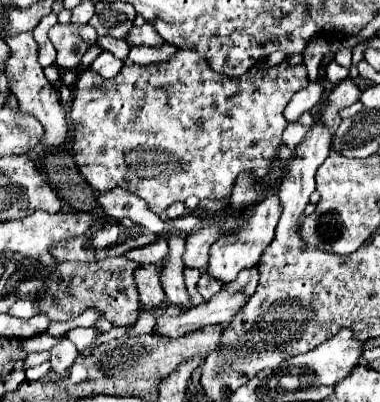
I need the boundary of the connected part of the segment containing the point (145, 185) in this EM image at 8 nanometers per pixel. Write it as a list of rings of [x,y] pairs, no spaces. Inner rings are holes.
[[[178,49],[176,55],[170,61],[158,63],[158,65],[136,65],[132,61],[124,61],[124,67],[120,69],[120,73],[114,79],[104,79],[102,75],[86,69],[78,75],[78,81],[74,85],[74,97],[72,97],[72,111],[70,111],[70,119],[72,119],[72,133],[74,133],[74,141],[72,141],[72,153],[74,153],[74,161],[80,169],[80,173],[86,177],[86,181],[96,189],[96,191],[106,191],[112,187],[124,187],[132,193],[136,193],[138,197],[142,197],[148,207],[158,215],[164,209],[168,209],[172,203],[176,201],[186,201],[190,195],[196,195],[200,199],[222,199],[222,197],[230,197],[232,193],[232,185],[238,177],[238,173],[242,171],[254,171],[258,177],[268,175],[268,165],[272,155],[276,153],[276,145],[282,143],[282,131],[286,129],[288,121],[284,117],[284,107],[288,105],[288,101],[292,99],[292,95],[300,89],[304,89],[308,85],[308,73],[304,65],[274,65],[270,69],[260,69],[260,71],[248,71],[242,77],[228,77],[224,73],[216,73],[214,69],[210,69],[210,65],[192,49]]]

